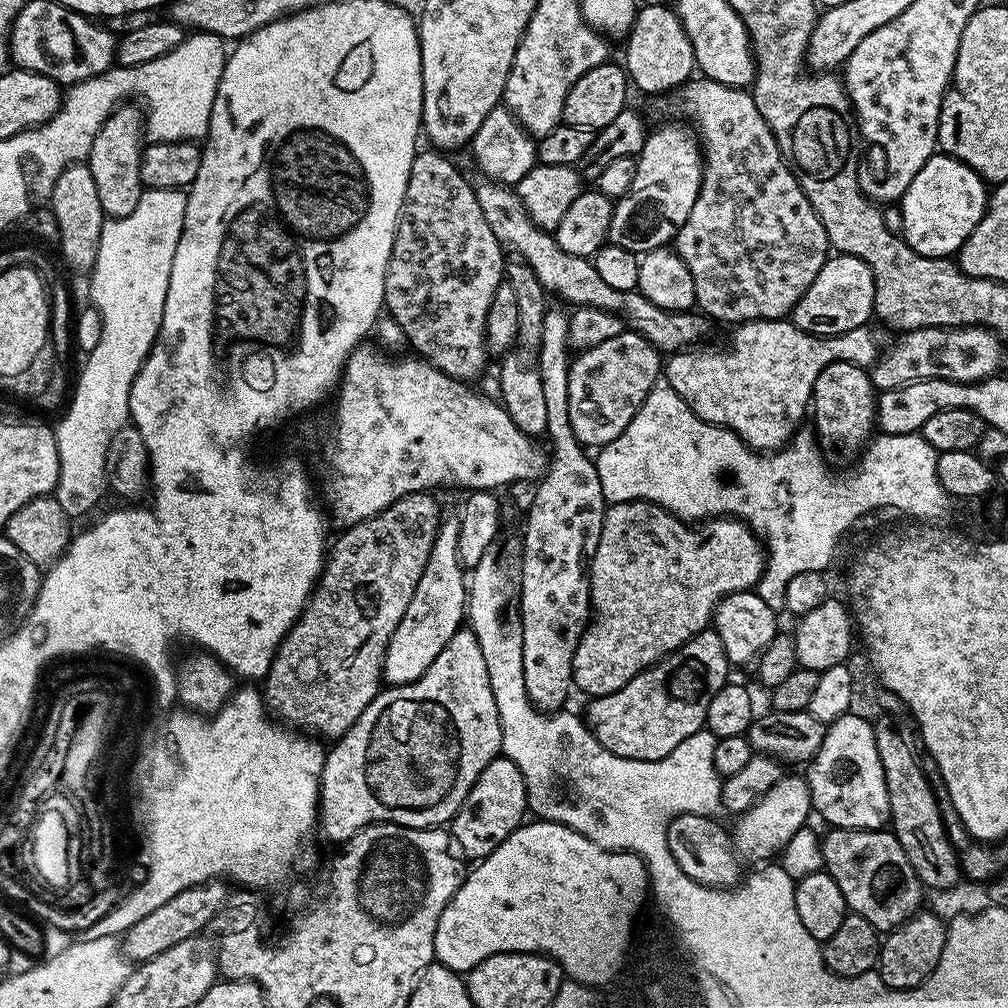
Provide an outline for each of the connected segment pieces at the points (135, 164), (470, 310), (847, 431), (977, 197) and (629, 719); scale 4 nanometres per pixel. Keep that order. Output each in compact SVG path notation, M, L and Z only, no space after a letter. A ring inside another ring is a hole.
M125 102L108 115L102 130L98 130L94 138L94 146L86 163L90 174L94 174L94 187L98 189L98 202L102 202L105 217L126 218L126 214L138 207L138 198L142 191L140 149L143 131L143 111L135 103Z
M440 150L417 151L414 162L410 166L410 178L406 186L404 195L404 205L400 211L400 221L396 223L396 237L394 246L390 254L390 262L386 266L386 278L384 279L384 308L387 315L398 326L402 326L405 341L409 345L413 344L415 355L423 358L435 368L440 368L444 374L455 380L465 382L476 382L476 379L484 372L484 367L488 364L490 353L488 351L488 311L490 302L494 302L494 294L498 286L506 276L506 252L500 247L498 238L494 238L494 230L486 222L486 217L482 214L482 206L478 206L478 198L474 194L469 177L463 176L450 161L447 160L445 153Z
M841 360L830 362L830 366L818 374L810 401L810 420L812 416L816 423L814 432L819 443L836 456L859 457L877 431L877 403L878 393L872 387L872 377L861 365Z
M933 154L926 166L914 174L914 182L898 201L905 242L923 256L951 257L959 253L974 226L982 222L989 195L989 185L970 165L954 156Z
M705 630L692 636L678 650L663 656L656 664L644 672L639 672L622 690L614 694L598 696L587 701L588 728L614 754L622 758L654 760L666 757L680 742L705 727L706 710L710 710L710 702L724 684L729 683L730 665L728 655L722 646L722 638L718 638L715 630Z

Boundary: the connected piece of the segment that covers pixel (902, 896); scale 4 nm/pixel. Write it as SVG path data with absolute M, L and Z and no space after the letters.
M827 829L820 845L823 871L829 872L846 898L849 913L866 918L877 932L887 934L921 911L926 889L891 830Z

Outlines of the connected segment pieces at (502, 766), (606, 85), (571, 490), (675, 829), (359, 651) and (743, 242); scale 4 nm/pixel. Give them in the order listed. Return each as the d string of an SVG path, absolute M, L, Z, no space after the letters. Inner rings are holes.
M501 754L484 767L482 774L478 774L470 794L466 794L462 806L450 821L450 836L465 857L468 855L472 862L479 862L502 846L512 831L525 823L527 812L528 795L522 770L518 770L514 762Z
M605 62L594 66L594 70L586 70L574 86L570 86L570 94L566 94L566 102L562 106L563 122L550 134L539 137L536 146L536 159L546 166L566 166L567 168L579 165L586 150L594 142L597 133L610 126L614 118L621 114L629 103L630 81L627 71L619 63ZM588 128L594 128L592 131Z
M556 306L549 307L544 315L542 346L535 353L534 367L541 376L543 397L546 402L547 417L545 433L552 439L548 471L535 485L532 505L528 508L528 521L524 524L524 553L520 556L520 580L518 576L518 604L520 600L520 637L522 638L522 674L526 678L526 694L532 706L539 712L551 714L561 711L568 700L568 691L573 691L572 659L576 653L576 643L586 627L590 616L590 589L588 570L592 555L602 534L602 522L606 511L606 501L602 494L602 482L598 478L596 461L580 443L570 426L570 370L573 357L568 356L569 313Z
M682 813L669 822L668 845L670 854L674 854L674 862L682 866L682 870L690 878L708 884L712 888L731 888L741 883L741 857L738 855L729 829L723 828L718 819L709 816L699 816L694 813Z
M431 491L406 494L402 498L398 498L390 506L386 506L386 510L382 510L362 522L345 527L341 531L344 533L337 538L336 545L333 548L331 545L324 562L324 571L321 572L315 588L312 589L312 595L309 596L308 602L304 606L304 612L296 619L296 625L284 635L284 641L280 643L280 649L276 651L276 656L272 660L270 670L262 684L262 695L267 707L281 721L289 720L289 722L284 722L289 725L297 724L300 727L297 729L303 730L316 738L325 738L324 736L339 738L350 731L354 726L354 722L358 722L362 710L366 710L366 706L370 706L372 699L382 691L384 655L388 649L388 643L398 626L398 622L402 622L402 614L406 614L406 606L410 606L410 598L414 598L414 590L418 590L418 578L422 578L422 570L426 570L426 562L430 558L430 550L434 550L434 538L440 529L442 511L440 512L439 502L432 496L435 495Z
M693 78L675 89L667 100L670 111L681 112L685 116L681 117L694 125L704 157L704 173L694 210L690 210L690 218L674 241L675 252L684 259L694 278L697 305L705 316L713 321L725 320L728 326L746 320L785 319L802 294L810 290L810 282L818 278L818 270L828 261L830 245L792 165L780 153L776 135L766 126L766 118L758 114L751 91L742 88Z

